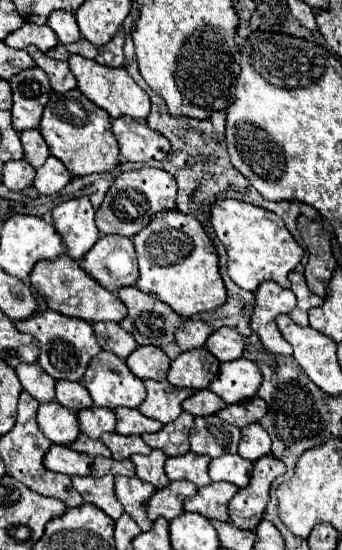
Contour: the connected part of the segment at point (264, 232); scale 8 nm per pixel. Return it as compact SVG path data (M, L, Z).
M221 199L211 205L211 225L219 241L227 249L229 277L247 291L255 291L261 281L275 281L281 287L289 287L289 271L293 271L303 259L303 249L295 243L285 223L271 211L255 207L251 203Z

